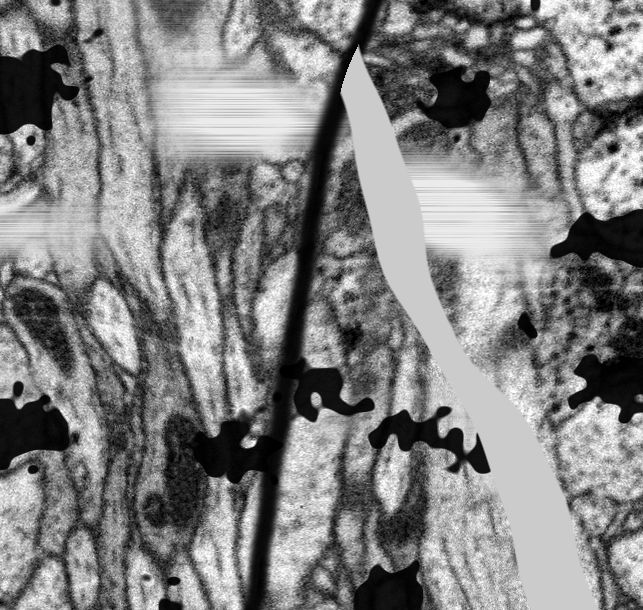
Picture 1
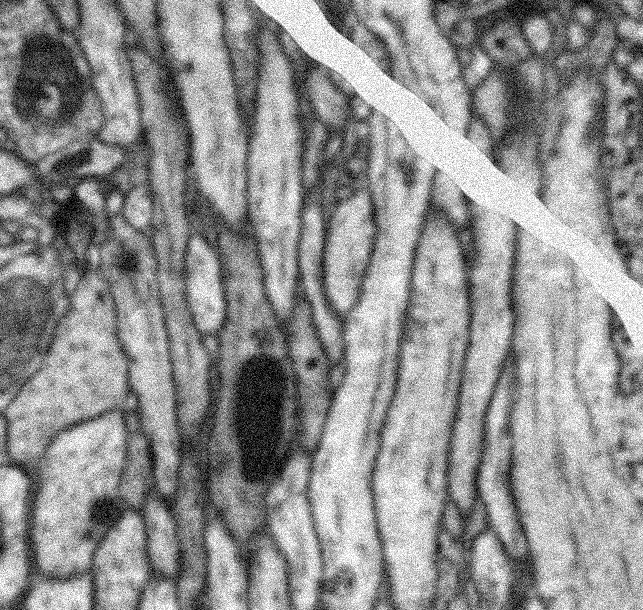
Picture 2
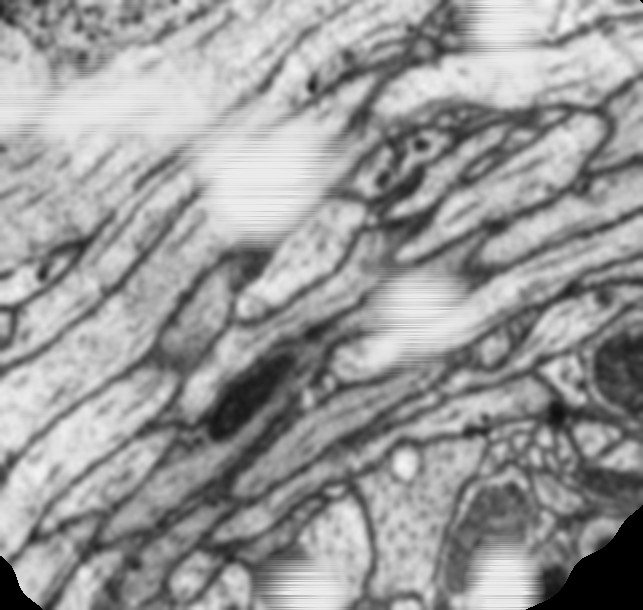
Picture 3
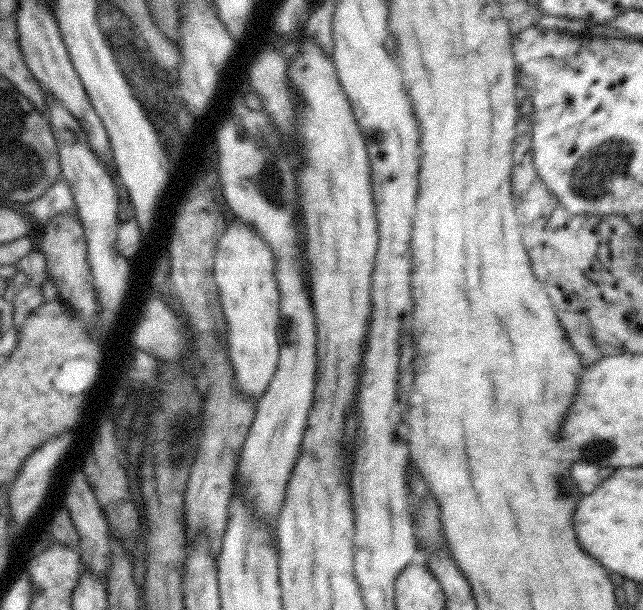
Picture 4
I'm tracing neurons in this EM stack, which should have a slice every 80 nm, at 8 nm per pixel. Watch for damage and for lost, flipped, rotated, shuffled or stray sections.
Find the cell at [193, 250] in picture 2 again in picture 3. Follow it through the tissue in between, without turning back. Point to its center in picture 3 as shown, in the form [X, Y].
[366, 358]

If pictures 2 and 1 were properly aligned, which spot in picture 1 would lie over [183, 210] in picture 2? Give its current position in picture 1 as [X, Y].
[88, 257]

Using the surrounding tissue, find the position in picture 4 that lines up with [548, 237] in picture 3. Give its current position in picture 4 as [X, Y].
[161, 134]

